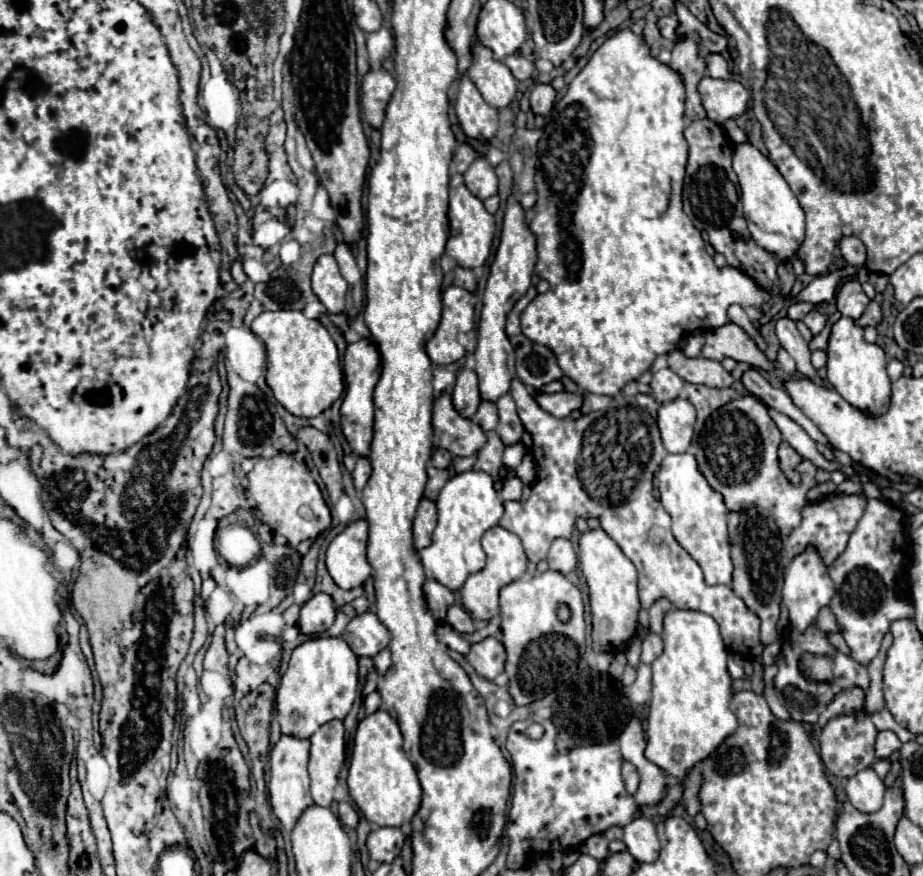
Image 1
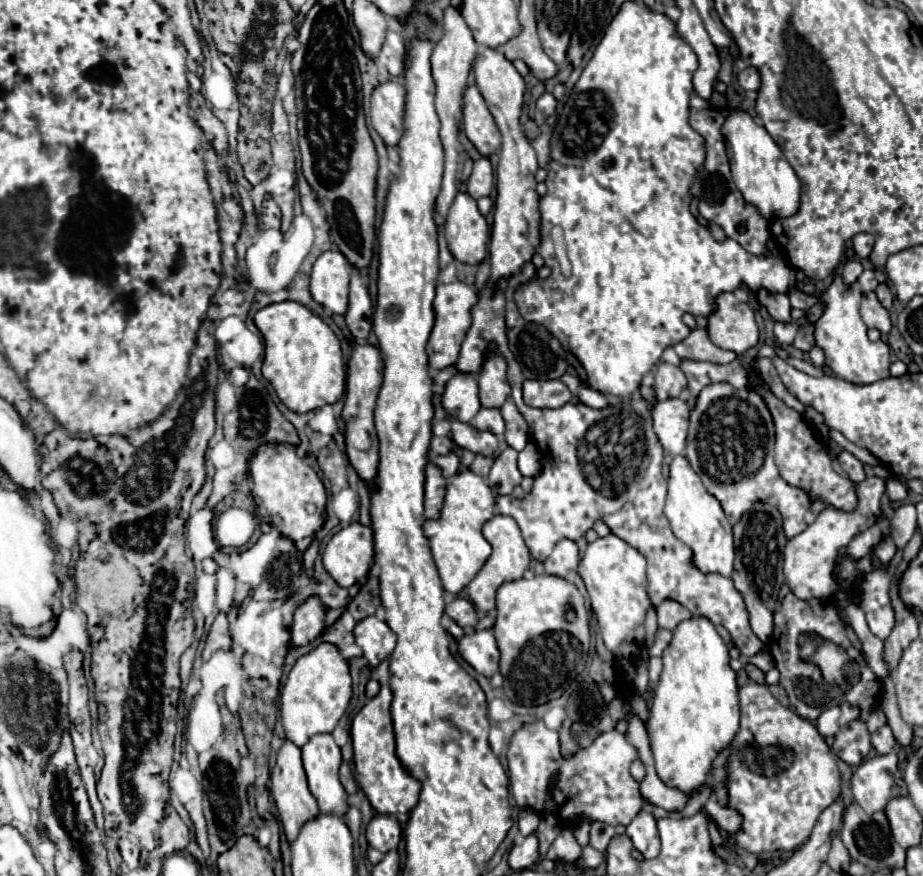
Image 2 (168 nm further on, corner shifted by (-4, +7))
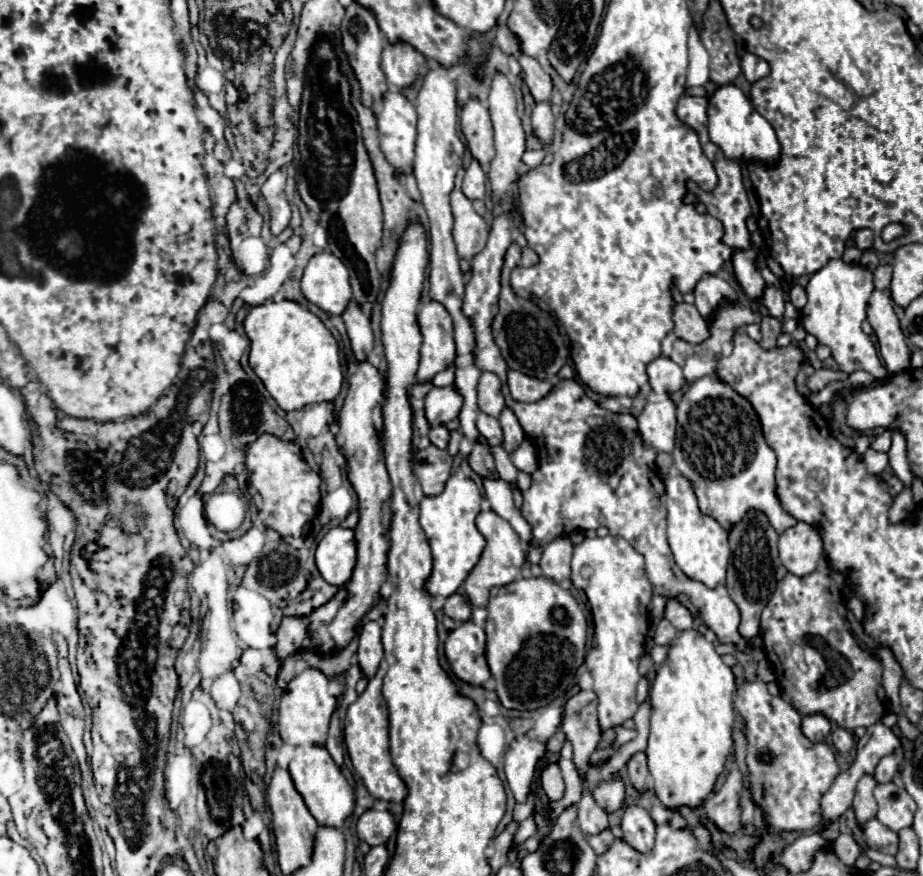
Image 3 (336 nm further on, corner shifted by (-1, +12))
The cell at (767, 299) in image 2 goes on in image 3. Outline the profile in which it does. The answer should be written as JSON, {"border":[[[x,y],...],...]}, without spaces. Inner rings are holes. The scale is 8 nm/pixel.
{"border":[[[752,249],[736,251],[736,255],[732,257],[732,261],[734,261],[732,267],[734,267],[734,275],[736,275],[740,287],[746,291],[746,295],[752,301],[762,301],[766,281],[762,279],[758,269],[754,267],[754,257],[756,257],[756,253]]]}

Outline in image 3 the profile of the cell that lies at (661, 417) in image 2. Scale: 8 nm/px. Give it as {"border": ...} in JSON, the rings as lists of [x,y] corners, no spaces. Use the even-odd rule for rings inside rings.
{"border":[[[670,397],[646,403],[638,417],[638,425],[644,443],[652,445],[656,451],[672,451],[676,435],[676,403]]]}

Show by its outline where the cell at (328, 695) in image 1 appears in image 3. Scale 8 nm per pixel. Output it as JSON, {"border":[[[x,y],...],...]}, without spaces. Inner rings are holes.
{"border":[[[308,667],[300,675],[296,675],[288,685],[280,699],[280,721],[278,721],[278,733],[284,743],[288,745],[304,745],[304,743],[316,743],[324,745],[330,717],[338,705],[338,699],[328,689],[330,677],[324,675],[316,667]]]}

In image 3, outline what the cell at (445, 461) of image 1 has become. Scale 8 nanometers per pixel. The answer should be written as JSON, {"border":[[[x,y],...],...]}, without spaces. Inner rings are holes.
{"border":[[[438,425],[438,427],[432,427],[432,429],[430,429],[428,437],[430,437],[432,445],[436,445],[438,449],[446,449],[448,439],[450,439],[450,433],[448,433],[448,429],[446,429],[444,425]]]}

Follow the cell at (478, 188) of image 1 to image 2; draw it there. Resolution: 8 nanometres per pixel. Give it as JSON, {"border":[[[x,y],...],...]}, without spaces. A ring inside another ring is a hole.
{"border":[[[479,158],[473,164],[473,172],[469,178],[469,186],[467,186],[467,194],[475,200],[489,196],[493,190],[493,166],[489,162],[489,158]]]}

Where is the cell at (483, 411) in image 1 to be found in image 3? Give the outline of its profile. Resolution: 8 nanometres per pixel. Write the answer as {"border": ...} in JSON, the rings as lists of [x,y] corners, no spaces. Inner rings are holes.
{"border":[[[484,411],[478,413],[478,431],[488,439],[488,443],[502,443],[502,427],[498,423],[498,419],[486,415]]]}

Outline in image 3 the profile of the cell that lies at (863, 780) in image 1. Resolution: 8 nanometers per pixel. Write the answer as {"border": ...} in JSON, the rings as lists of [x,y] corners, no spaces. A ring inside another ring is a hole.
{"border":[[[866,773],[858,785],[856,785],[856,795],[854,795],[854,811],[856,811],[856,821],[864,823],[876,815],[876,799],[874,799],[874,787],[878,781],[874,779],[874,773]]]}

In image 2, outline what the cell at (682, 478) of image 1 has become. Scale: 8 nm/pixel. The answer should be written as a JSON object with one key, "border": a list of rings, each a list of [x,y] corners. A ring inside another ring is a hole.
{"border":[[[675,456],[669,472],[669,492],[665,516],[669,518],[673,534],[683,540],[693,550],[693,566],[703,574],[721,574],[731,576],[734,571],[735,546],[733,542],[733,526],[727,522],[721,504],[707,494],[699,476],[691,470],[687,458]]]}

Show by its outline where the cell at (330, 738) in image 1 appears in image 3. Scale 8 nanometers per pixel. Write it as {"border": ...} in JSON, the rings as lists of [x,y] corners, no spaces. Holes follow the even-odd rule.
{"border":[[[300,745],[296,747],[296,757],[292,759],[288,767],[294,785],[298,793],[304,797],[310,813],[316,817],[320,825],[332,825],[332,827],[342,827],[346,817],[354,811],[354,797],[352,797],[352,787],[344,779],[342,771],[336,767],[334,759],[322,745]]]}

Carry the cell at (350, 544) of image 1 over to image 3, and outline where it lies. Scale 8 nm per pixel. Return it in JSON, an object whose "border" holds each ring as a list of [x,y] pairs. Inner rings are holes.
{"border":[[[346,527],[330,529],[316,549],[316,565],[320,575],[328,583],[342,587],[352,577],[356,565],[356,551],[358,549],[352,529]]]}

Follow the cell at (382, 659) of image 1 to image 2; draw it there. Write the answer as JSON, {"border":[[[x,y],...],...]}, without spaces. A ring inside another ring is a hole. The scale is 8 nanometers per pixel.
{"border":[[[381,662],[371,672],[373,679],[381,684],[381,690],[375,698],[371,698],[353,718],[353,764],[355,778],[361,790],[367,794],[371,806],[381,814],[399,814],[399,812],[411,812],[419,800],[421,784],[409,776],[409,772],[403,768],[395,754],[395,734],[393,734],[393,722],[391,722],[391,700],[393,694],[389,690],[389,662]]]}

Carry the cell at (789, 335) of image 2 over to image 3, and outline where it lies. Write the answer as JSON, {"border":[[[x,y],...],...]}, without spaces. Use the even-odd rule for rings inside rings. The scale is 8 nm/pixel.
{"border":[[[768,285],[768,287],[764,289],[762,305],[768,309],[768,313],[770,313],[774,319],[784,321],[784,299],[782,299],[782,293],[780,293],[776,287]]]}

